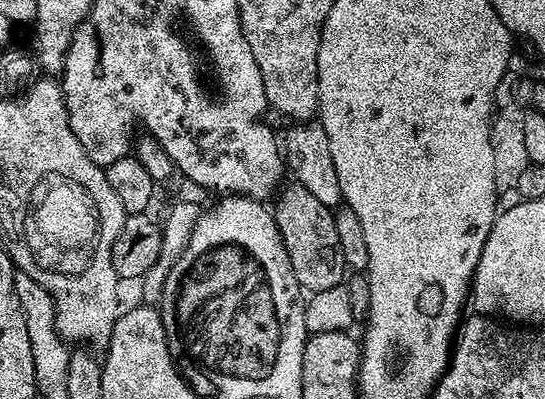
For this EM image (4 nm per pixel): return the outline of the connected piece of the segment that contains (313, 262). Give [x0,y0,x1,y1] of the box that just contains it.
[273,181,347,293]

